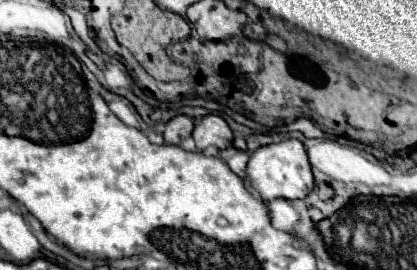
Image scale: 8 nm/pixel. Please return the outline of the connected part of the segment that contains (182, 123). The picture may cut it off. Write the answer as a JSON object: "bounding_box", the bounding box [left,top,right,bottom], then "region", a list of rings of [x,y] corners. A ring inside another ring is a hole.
{"bounding_box":[163,116,193,144],"region":[[[175,116],[173,120],[169,120],[165,124],[165,132],[163,132],[163,138],[167,144],[179,144],[183,138],[191,136],[193,132],[193,118],[189,116]]]}

